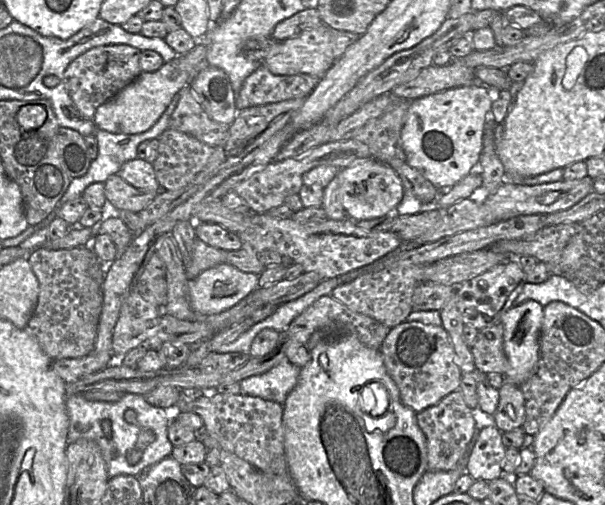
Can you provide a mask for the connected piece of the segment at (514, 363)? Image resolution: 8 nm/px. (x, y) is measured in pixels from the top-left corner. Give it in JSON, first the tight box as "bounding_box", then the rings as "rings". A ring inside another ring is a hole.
{"bounding_box":[500,300,544,386],"rings":[[[527,300],[520,305],[512,306],[500,318],[504,326],[504,352],[509,368],[505,381],[521,386],[526,382],[536,367],[539,359],[540,332],[544,315],[544,306],[535,300]]]}

